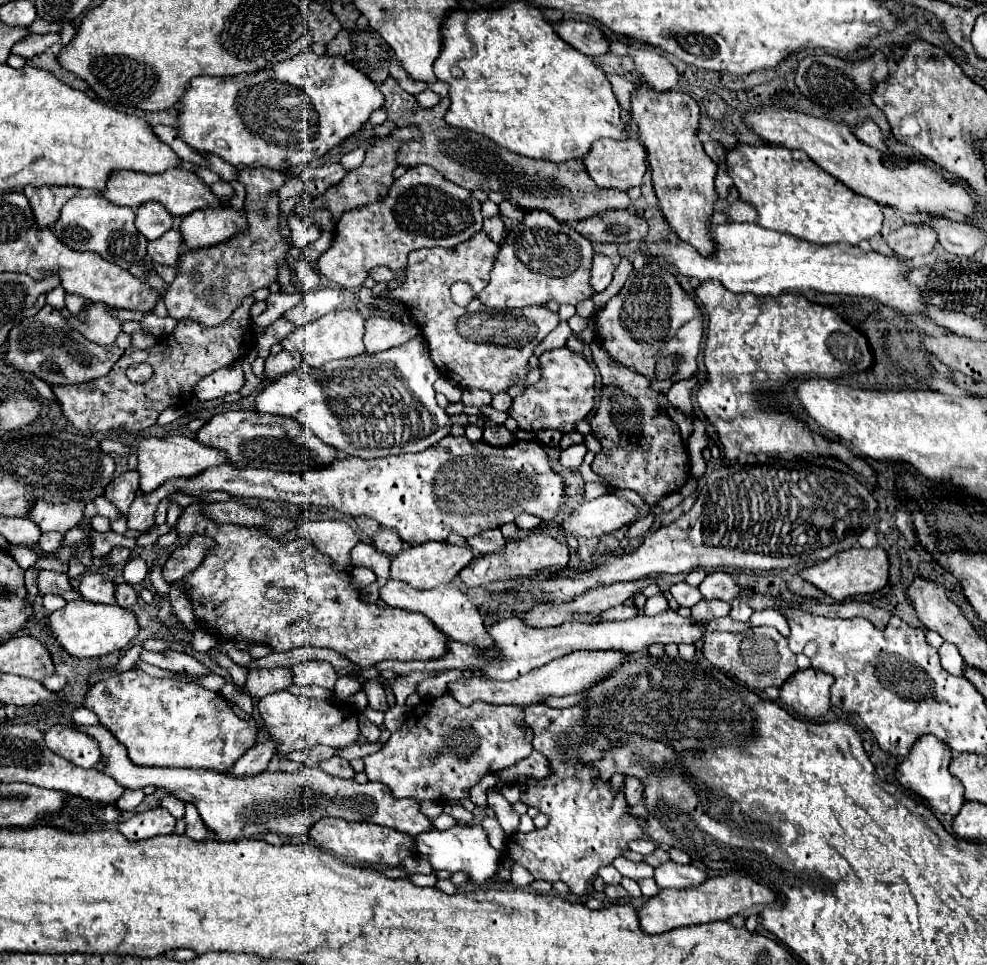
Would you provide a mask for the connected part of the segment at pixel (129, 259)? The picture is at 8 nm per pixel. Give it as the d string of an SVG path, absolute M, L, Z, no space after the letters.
M101 195L89 197L73 197L69 199L63 209L59 221L51 227L53 235L65 243L73 251L89 251L101 255L105 261L115 263L119 267L129 269L133 263L143 261L147 239L135 229L135 211L129 207L113 205L109 199Z

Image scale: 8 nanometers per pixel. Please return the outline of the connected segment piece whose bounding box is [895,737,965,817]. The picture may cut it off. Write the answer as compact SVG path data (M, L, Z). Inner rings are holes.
M921 737L917 741L917 745L913 745L913 749L905 757L905 761L897 767L895 777L897 777L897 781L899 781L901 787L911 789L919 797L927 799L927 805L933 811L955 817L961 811L961 807L965 803L965 797L963 797L963 785L961 785L961 781L955 779L949 773L949 761L951 761L951 749L945 743L937 741L935 737Z

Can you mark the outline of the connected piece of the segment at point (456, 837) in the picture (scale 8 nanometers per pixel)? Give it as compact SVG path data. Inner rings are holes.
M455 825L445 831L433 829L433 831L419 833L417 837L413 837L413 843L415 843L415 849L421 853L421 857L425 861L429 861L435 871L439 871L439 869L445 869L451 873L465 871L475 885L493 877L499 869L501 853L489 845L487 833L481 825Z

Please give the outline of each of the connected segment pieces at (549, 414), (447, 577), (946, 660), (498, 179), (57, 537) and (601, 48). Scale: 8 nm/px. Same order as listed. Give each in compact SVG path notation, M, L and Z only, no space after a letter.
M567 347L547 351L539 359L541 381L529 385L525 395L513 399L509 415L517 419L523 429L557 429L561 433L569 433L575 429L577 421L591 413L595 405L595 371L583 355L577 355Z
M429 541L429 543L405 547L395 555L391 563L391 579L405 581L415 589L433 589L441 583L449 583L465 565L469 565L469 561L473 561L473 557L475 553L471 549L455 547L445 541Z
M943 643L939 647L939 657L941 657L943 669L947 669L953 675L963 675L965 661L963 661L963 657L959 655L959 651L957 651L957 647L953 643Z
M387 77L379 89L385 95L385 109L387 109L389 119L395 121L397 127L417 125L423 133L419 139L413 139L413 141L407 141L401 145L399 165L405 165L405 167L429 165L429 167L437 169L445 179L449 179L455 185L461 185L469 191L477 191L477 189L481 189L485 193L497 191L511 205L517 205L525 211L543 209L543 211L551 213L555 219L563 219L567 223L587 219L593 213L599 213L603 209L629 209L631 207L631 199L625 191L601 189L593 183L591 177L577 179L579 171L571 171L571 169L585 169L583 161L553 163L553 161L545 161L545 159L531 159L531 157L517 155L517 153L493 143L485 135L477 135L477 133L447 125L445 123L445 111L447 111L445 99L441 99L439 105L425 109L415 101L413 95L405 93L393 77Z
M49 531L49 533L43 533L43 541L39 541L41 549L45 551L53 551L61 545L61 533L55 533L55 531Z
M573 19L559 21L557 35L587 57L597 57L597 55L603 55L609 51L607 39L603 37L601 29L595 27L593 23L573 21Z

